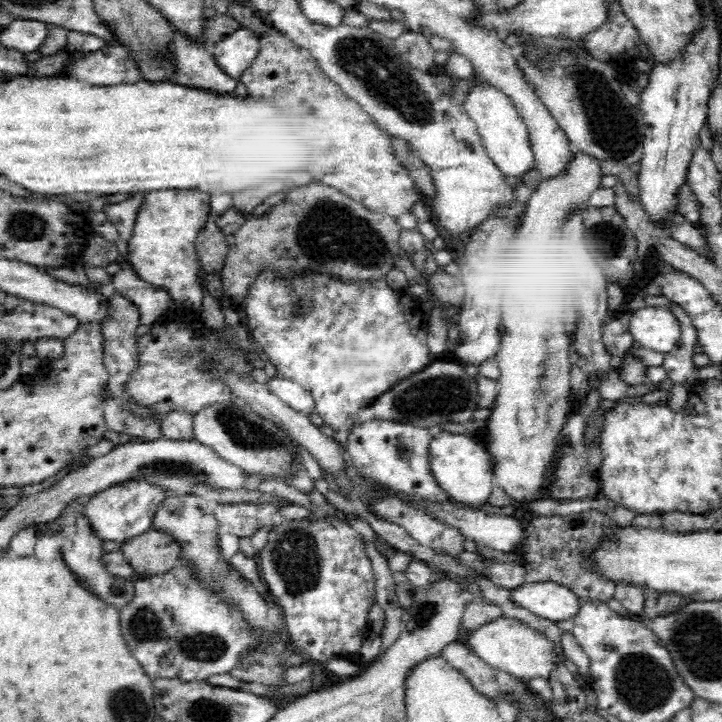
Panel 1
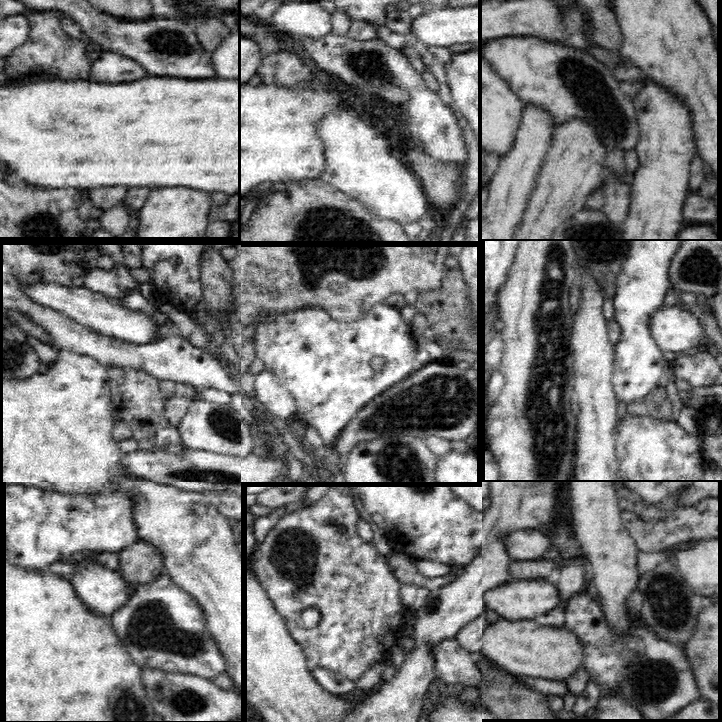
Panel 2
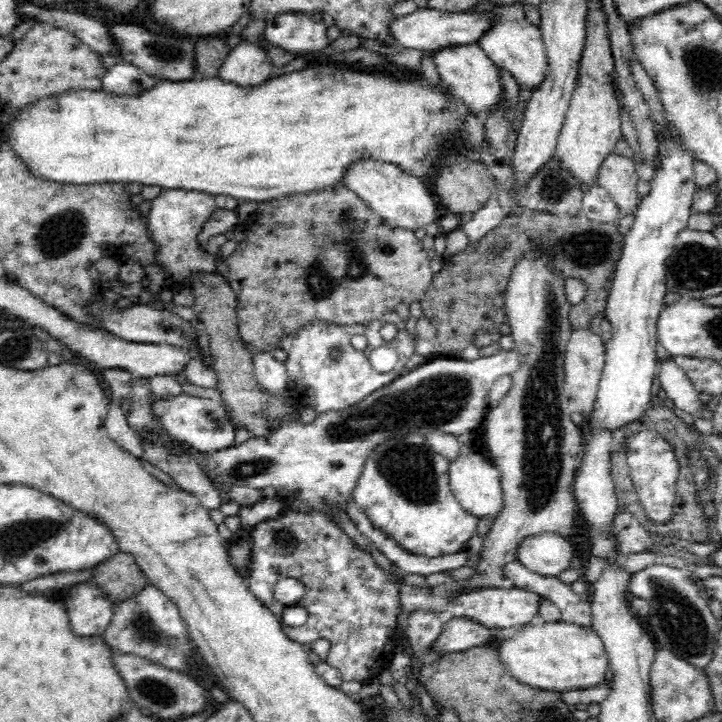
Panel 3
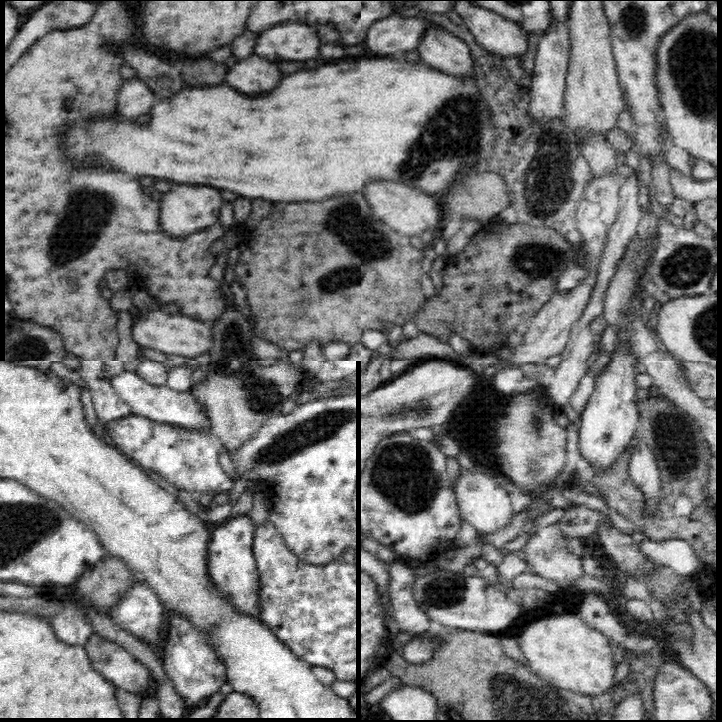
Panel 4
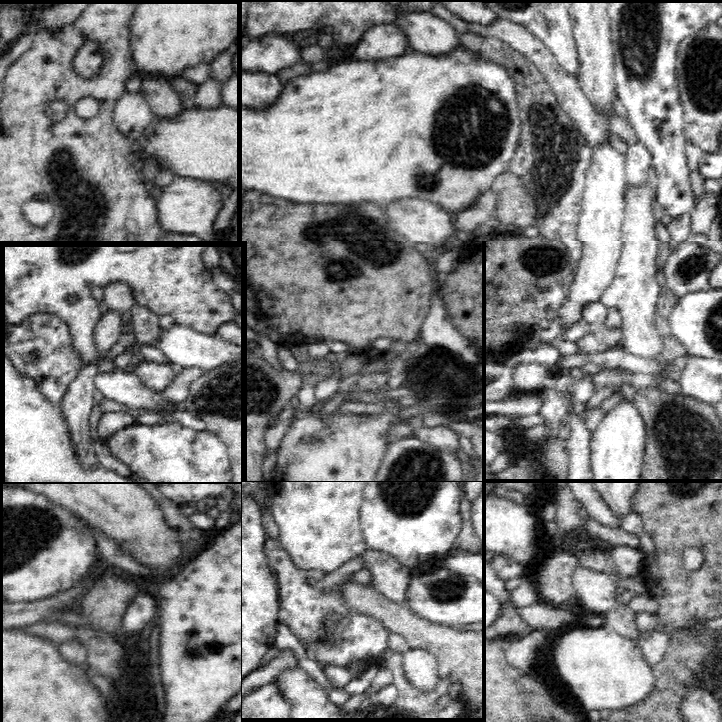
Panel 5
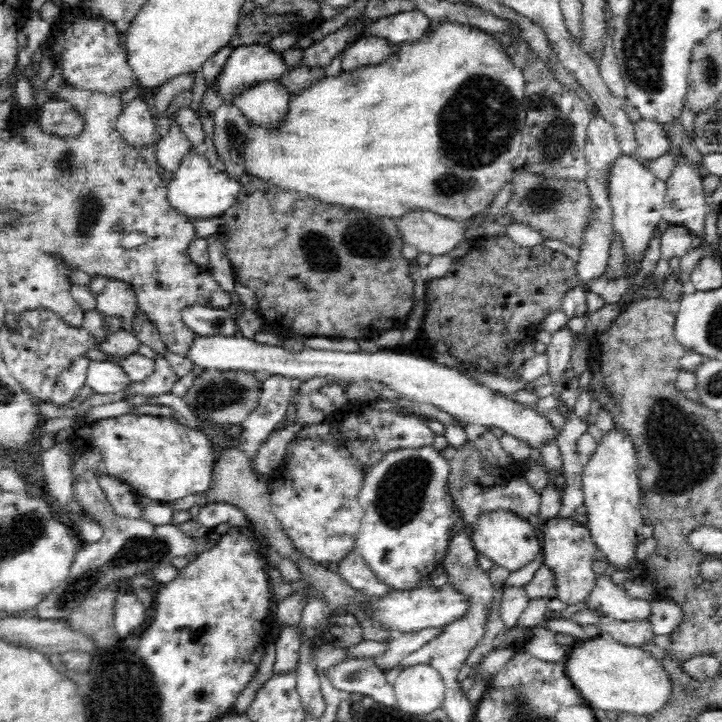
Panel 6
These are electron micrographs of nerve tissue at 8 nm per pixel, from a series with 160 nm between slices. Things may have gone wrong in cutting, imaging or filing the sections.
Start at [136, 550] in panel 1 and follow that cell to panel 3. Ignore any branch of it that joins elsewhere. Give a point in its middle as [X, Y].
[120, 578]

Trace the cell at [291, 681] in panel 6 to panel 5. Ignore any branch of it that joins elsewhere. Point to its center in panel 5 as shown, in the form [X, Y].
[265, 712]

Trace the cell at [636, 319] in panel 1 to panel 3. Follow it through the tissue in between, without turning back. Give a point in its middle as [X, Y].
[687, 329]

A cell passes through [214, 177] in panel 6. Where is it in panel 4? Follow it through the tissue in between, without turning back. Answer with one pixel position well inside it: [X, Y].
[184, 210]

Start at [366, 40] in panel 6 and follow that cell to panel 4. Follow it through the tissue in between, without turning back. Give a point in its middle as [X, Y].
[390, 37]

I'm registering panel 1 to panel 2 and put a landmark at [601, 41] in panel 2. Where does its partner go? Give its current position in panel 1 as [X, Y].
[606, 43]

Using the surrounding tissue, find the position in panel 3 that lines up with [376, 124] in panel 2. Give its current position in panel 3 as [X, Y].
[380, 124]

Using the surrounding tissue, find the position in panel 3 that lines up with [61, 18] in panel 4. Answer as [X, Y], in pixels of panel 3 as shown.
[57, 17]

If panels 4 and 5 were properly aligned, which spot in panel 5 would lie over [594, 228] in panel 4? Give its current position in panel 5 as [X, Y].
[598, 231]

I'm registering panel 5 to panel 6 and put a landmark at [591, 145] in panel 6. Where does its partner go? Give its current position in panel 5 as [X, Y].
[590, 148]

